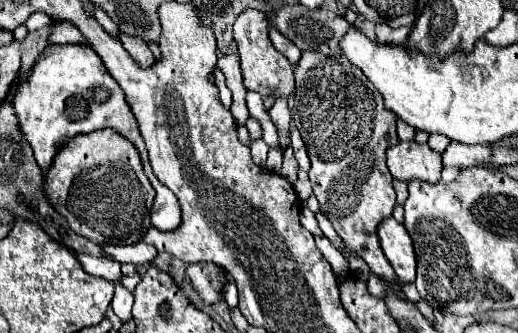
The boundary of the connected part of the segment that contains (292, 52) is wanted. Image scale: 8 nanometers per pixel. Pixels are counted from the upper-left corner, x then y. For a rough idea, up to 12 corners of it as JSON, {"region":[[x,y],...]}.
{"region":[[275,28],[269,40],[291,64],[301,58],[301,50]]}

